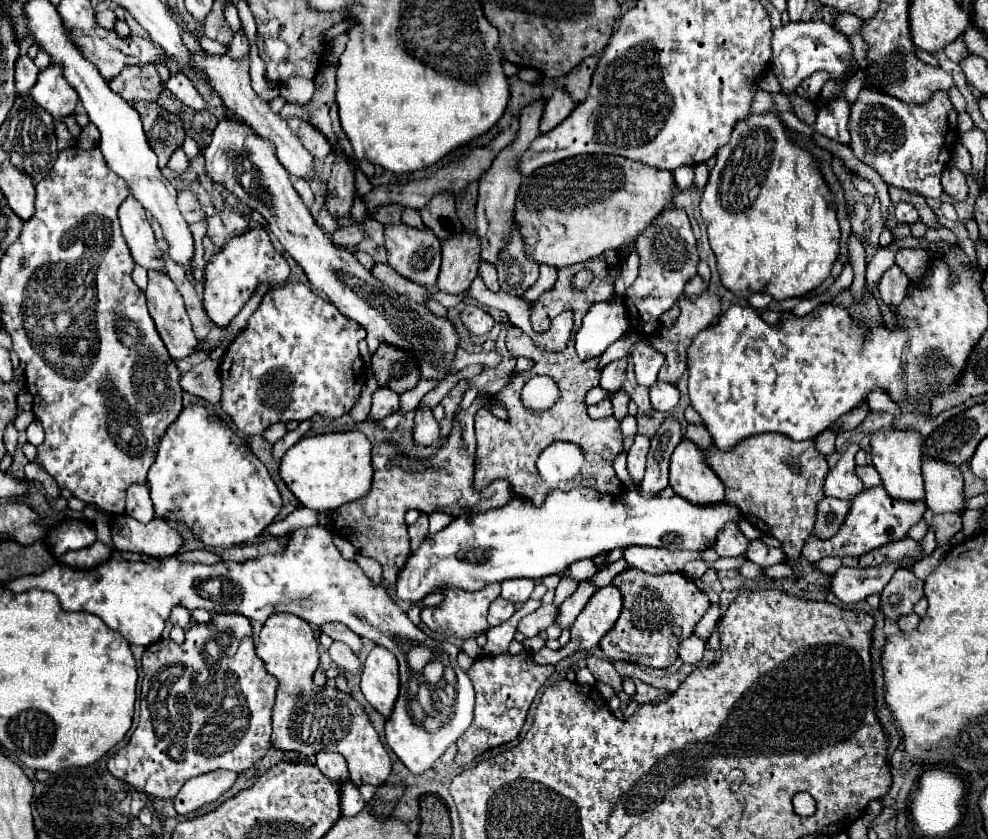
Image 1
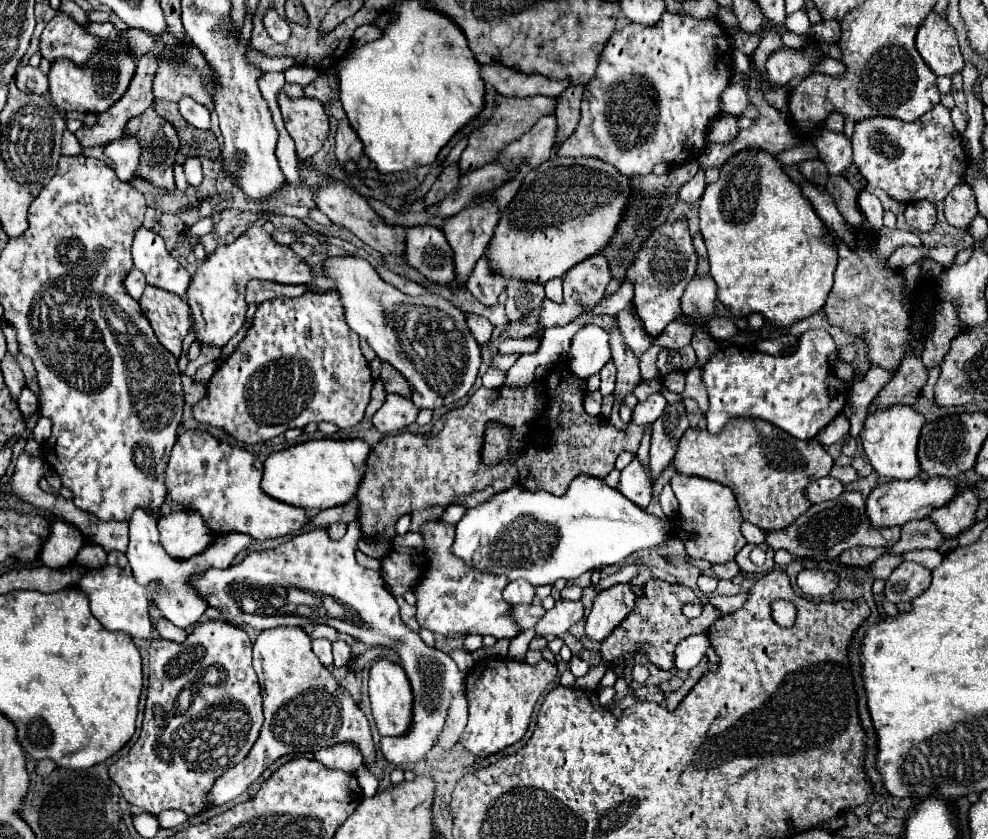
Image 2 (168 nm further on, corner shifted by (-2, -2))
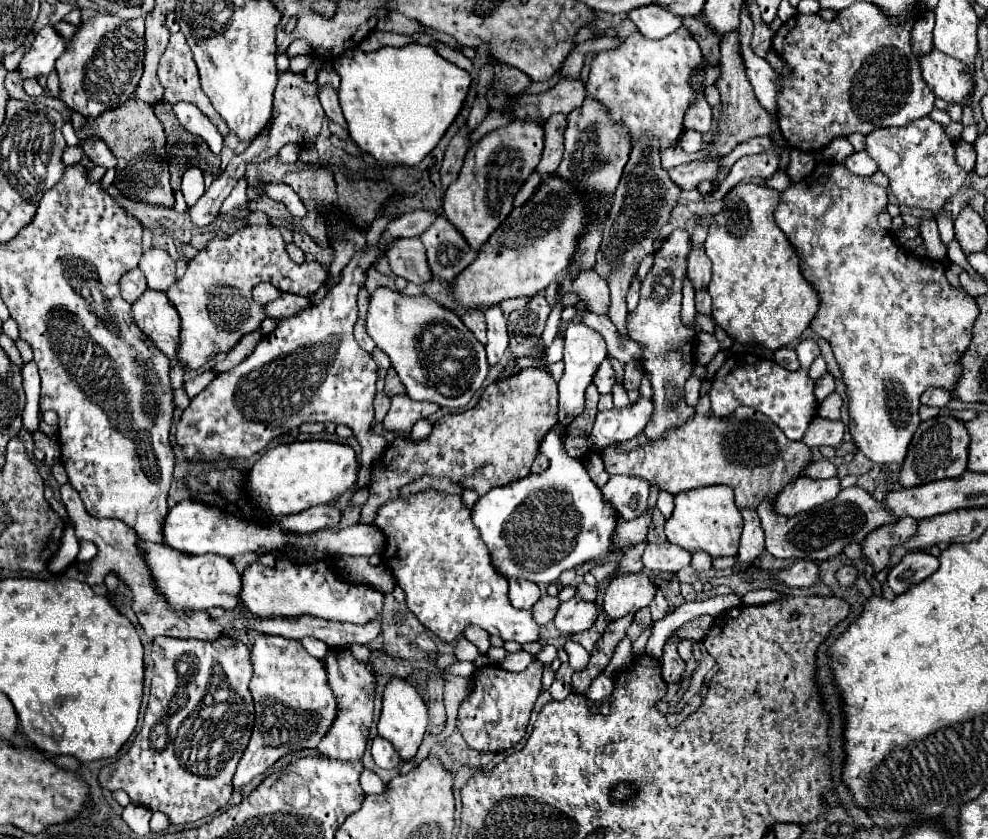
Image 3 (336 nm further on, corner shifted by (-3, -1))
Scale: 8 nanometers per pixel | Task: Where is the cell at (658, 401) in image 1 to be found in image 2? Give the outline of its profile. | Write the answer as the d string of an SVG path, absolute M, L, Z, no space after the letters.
M662 392L652 394L646 402L638 402L634 408L634 416L632 416L632 424L644 426L644 424L652 424L666 408L666 398L662 396Z

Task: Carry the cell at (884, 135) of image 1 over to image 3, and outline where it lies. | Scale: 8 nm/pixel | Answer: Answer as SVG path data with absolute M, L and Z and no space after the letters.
M929 117L917 119L905 127L885 127L885 129L875 129L871 135L867 135L867 153L873 155L873 159L879 163L879 171L889 177L889 185L893 195L897 197L899 203L919 207L925 211L931 211L933 215L943 209L947 199L959 191L959 187L965 183L967 171L961 169L955 163L955 149L953 143L947 139L943 125L931 121Z

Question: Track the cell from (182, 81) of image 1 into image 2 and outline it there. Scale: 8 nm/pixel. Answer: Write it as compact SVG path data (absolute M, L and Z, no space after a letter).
M184 96L184 100L180 100L178 104L180 104L180 114L184 116L186 122L190 122L192 126L196 126L200 130L210 128L210 112L208 112L208 108L204 108L202 104L196 104L194 100L190 100L190 96Z

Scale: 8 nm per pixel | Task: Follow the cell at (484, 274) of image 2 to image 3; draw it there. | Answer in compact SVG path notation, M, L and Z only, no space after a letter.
M489 307L483 309L485 317L487 317L487 363L489 367L497 365L501 361L501 357L505 355L507 343L509 343L509 335L507 335L507 327L505 327L505 319L499 307Z

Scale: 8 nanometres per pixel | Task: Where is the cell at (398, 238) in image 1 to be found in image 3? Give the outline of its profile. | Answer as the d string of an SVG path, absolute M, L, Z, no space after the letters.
M443 215L431 223L431 227L421 235L421 241L427 249L433 275L447 283L451 283L451 279L455 279L477 257L477 251L465 243L465 237L459 235Z

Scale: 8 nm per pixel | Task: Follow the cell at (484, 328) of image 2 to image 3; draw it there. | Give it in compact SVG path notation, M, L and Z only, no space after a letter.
M475 309L475 311L467 311L467 313L463 313L463 317L461 317L461 321L465 323L465 327L477 337L477 341L481 341L483 345L485 345L485 329L487 329L487 325L485 325L485 313L481 311L481 309Z

